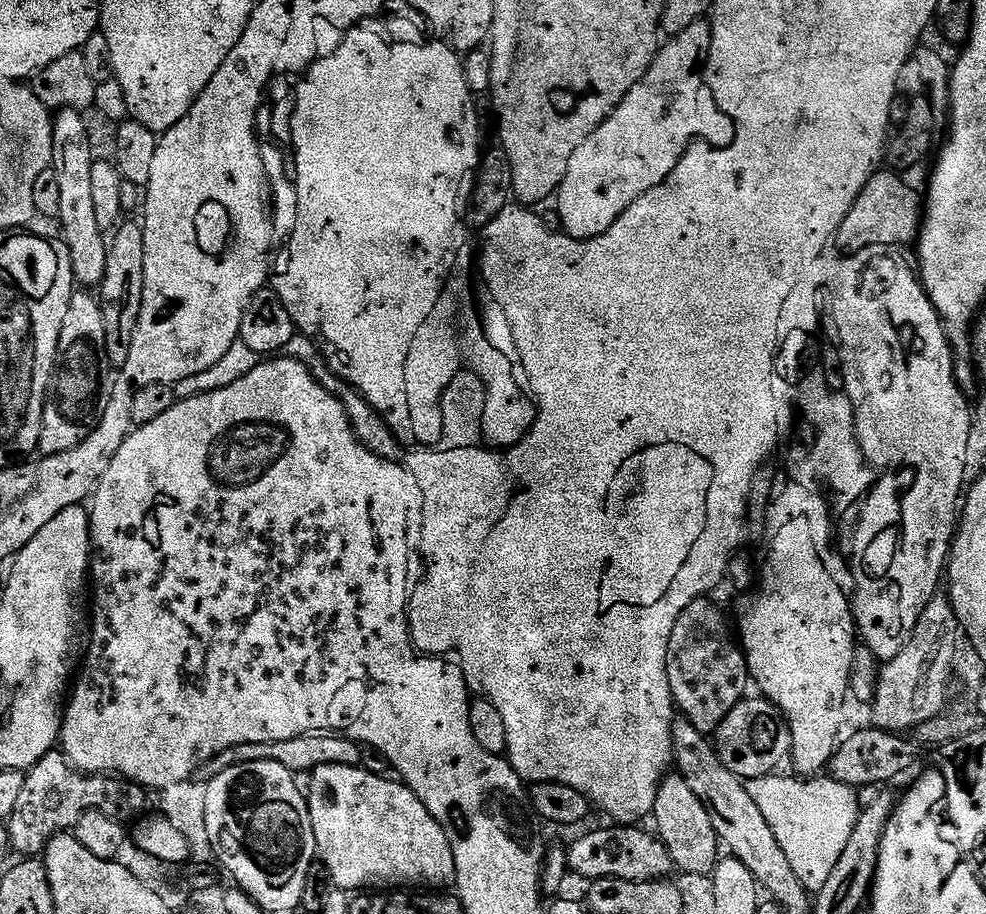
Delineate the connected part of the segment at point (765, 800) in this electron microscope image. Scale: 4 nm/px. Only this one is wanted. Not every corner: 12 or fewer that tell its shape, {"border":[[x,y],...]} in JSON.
{"border":[[831,778],[747,781],[798,882],[829,881],[860,817]]}

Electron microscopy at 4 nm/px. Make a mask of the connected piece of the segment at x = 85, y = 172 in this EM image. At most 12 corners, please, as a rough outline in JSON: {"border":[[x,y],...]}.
{"border":[[55,113],[58,227],[72,278],[101,287],[109,241],[94,214],[89,121]]}

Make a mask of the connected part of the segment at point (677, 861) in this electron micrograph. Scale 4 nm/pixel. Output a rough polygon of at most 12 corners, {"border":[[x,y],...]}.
{"border":[[679,774],[660,783],[651,819],[681,873],[720,859],[706,808]]}

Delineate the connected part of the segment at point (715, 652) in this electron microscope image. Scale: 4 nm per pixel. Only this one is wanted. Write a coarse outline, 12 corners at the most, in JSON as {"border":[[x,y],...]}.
{"border":[[719,606],[674,622],[668,681],[705,734],[745,699],[748,658]]}

